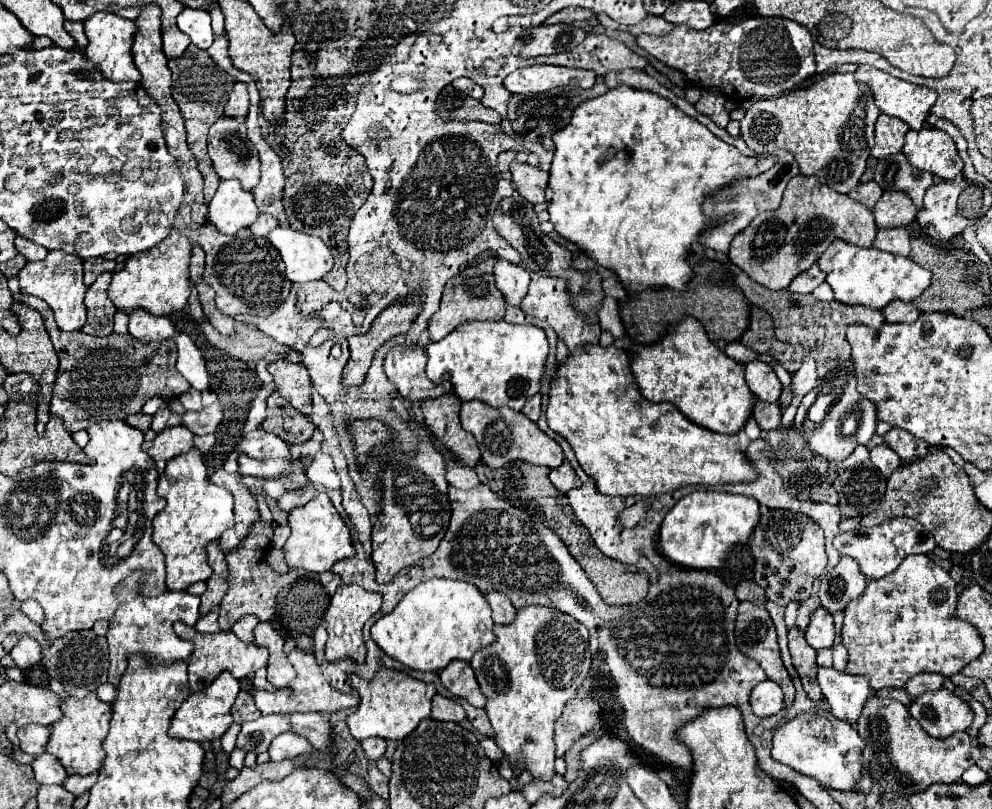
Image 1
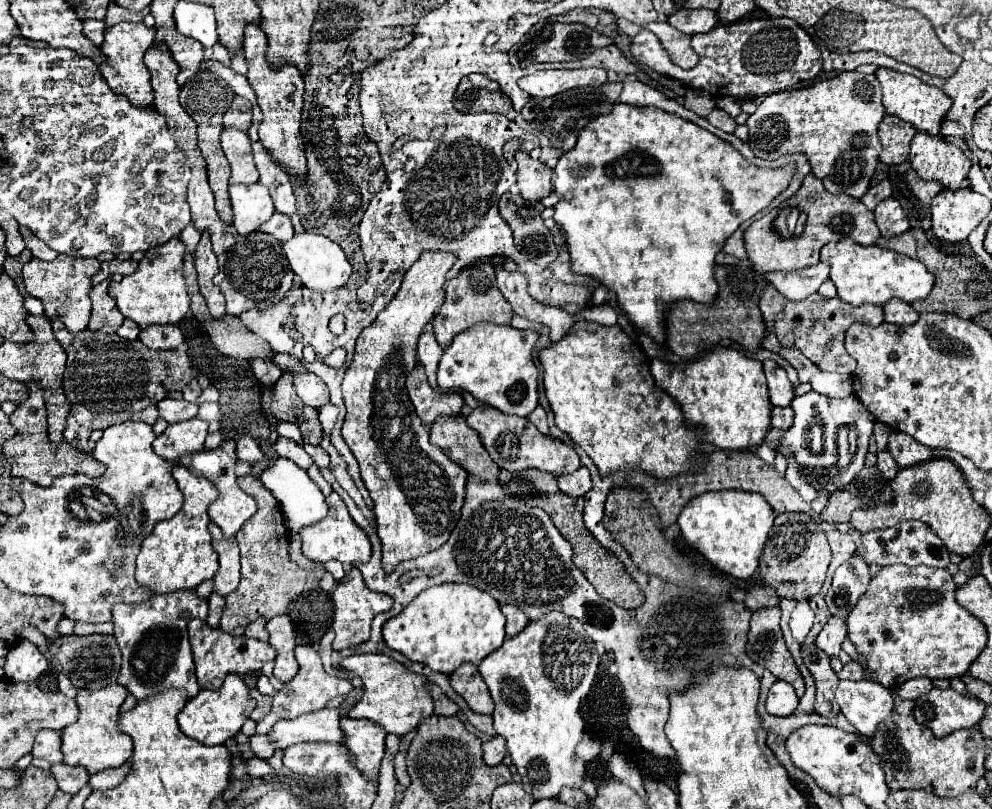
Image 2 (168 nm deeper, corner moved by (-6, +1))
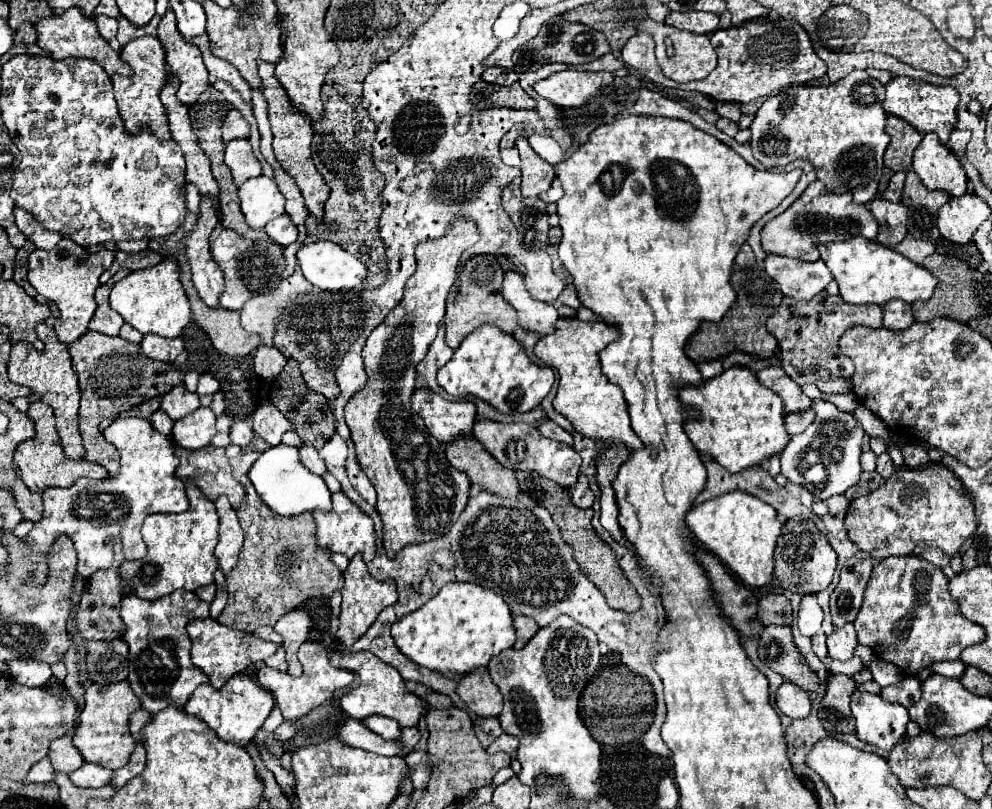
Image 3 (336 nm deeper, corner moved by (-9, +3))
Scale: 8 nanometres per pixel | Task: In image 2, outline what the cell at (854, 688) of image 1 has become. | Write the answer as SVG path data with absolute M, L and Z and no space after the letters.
M839 680L835 698L841 714L869 738L893 710L891 690L873 680Z

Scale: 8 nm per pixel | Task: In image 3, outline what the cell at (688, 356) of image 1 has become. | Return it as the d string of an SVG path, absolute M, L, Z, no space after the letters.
M734 366L720 376L706 380L702 386L682 388L680 400L700 412L698 418L684 424L694 448L716 458L716 462L730 472L758 466L762 460L780 454L790 442L790 434L784 428L786 412L780 396L762 386L748 368Z

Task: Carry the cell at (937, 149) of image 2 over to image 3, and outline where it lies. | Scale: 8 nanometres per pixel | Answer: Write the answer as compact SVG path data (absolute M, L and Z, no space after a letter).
M932 132L924 134L920 146L916 148L912 168L928 190L942 190L956 198L966 194L968 178L958 156Z

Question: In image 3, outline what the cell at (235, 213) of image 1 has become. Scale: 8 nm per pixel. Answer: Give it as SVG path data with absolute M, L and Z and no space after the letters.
M268 176L250 178L238 188L242 212L250 228L264 228L270 220L284 214L284 196Z

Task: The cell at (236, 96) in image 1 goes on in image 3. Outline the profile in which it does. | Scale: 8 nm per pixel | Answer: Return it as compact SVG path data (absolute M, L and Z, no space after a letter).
M230 110L228 116L224 118L222 140L224 142L230 142L230 140L238 140L238 138L248 138L248 134L250 134L248 122L240 116L238 110Z

